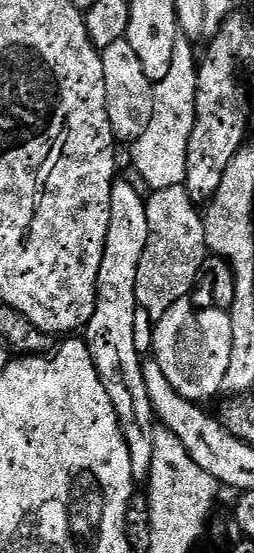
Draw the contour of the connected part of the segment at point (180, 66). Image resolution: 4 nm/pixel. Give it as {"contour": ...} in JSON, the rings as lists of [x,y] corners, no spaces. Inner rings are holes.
{"contour":[[[180,32],[173,47],[173,61],[169,72],[153,87],[153,116],[145,134],[132,142],[133,165],[141,174],[148,190],[155,192],[166,187],[184,184],[187,179],[189,136],[196,122],[196,79],[198,77],[197,55],[192,40]]]}

